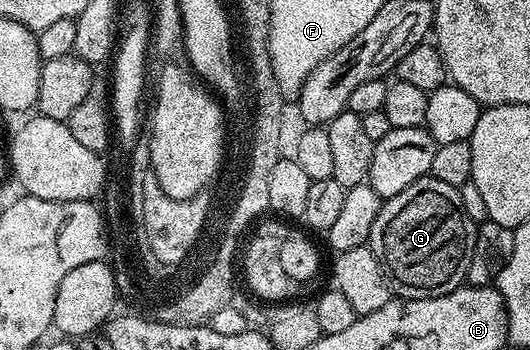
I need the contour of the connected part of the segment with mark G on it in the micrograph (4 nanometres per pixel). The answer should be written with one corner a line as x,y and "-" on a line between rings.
427,176
399,191
399,195
384,198
368,246
385,272
390,294
414,301
462,288
476,234
477,225
463,211
460,188

